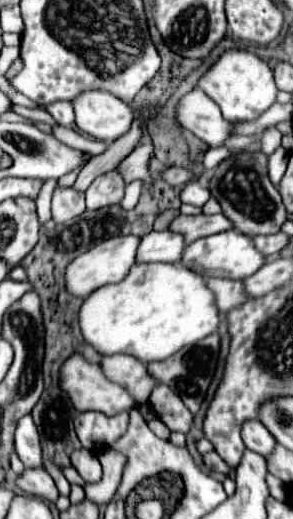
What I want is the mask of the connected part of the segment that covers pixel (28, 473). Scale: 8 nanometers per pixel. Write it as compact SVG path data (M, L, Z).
M37 467L37 469L25 469L21 477L17 477L17 487L33 497L41 497L49 503L57 501L57 487L51 479L51 475Z

